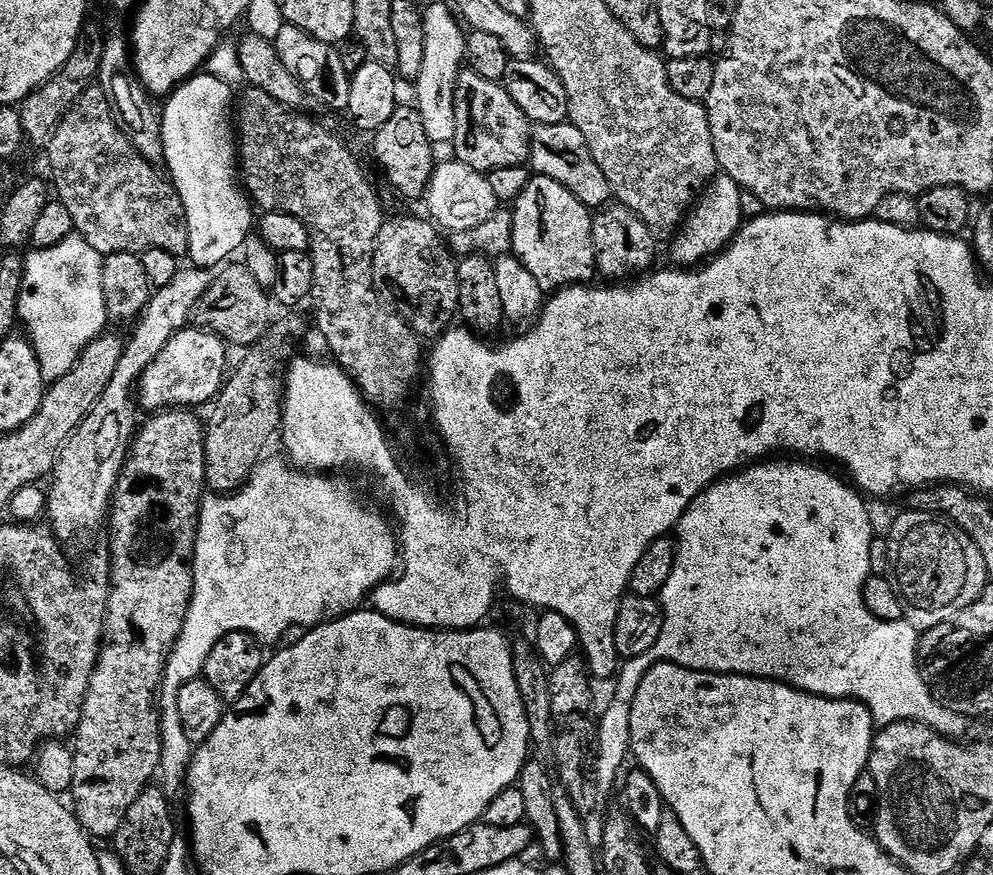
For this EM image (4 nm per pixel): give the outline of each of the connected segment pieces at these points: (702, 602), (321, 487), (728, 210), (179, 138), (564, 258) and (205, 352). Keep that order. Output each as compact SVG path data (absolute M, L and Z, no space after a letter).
M757 462L743 470L737 471L735 474L729 475L727 478L721 478L716 481L715 484L711 484L706 491L703 492L697 500L689 506L686 511L684 511L684 517L680 520L679 524L676 525L674 529L674 543L676 545L676 557L674 558L674 570L670 570L670 578L666 578L666 586L661 590L658 603L660 603L659 611L662 613L662 619L660 620L660 638L653 648L652 652L647 652L642 654L638 658L627 661L619 669L618 675L615 677L614 683L616 682L616 693L612 696L612 701L608 704L608 709L600 716L600 724L596 728L596 738L594 741L594 776L597 781L601 780L604 784L612 784L616 780L616 775L623 773L625 771L624 763L630 760L630 744L627 739L628 734L628 723L630 722L630 710L632 709L632 703L634 702L634 694L638 694L638 686L642 682L642 678L647 674L652 668L654 663L654 656L657 657L659 661L666 664L678 664L683 668L688 668L691 672L714 672L717 674L727 674L729 676L755 676L757 678L763 678L765 680L777 680L785 684L792 685L793 688L800 689L801 692L809 692L811 696L826 696L830 700L857 700L864 704L868 708L868 711L872 713L872 719L877 725L883 726L892 723L898 723L900 721L916 721L919 724L924 724L928 728L932 728L933 731L939 733L945 738L959 738L964 732L964 724L966 724L965 717L958 715L956 712L951 712L946 710L941 704L936 703L936 699L930 694L930 690L926 686L926 682L920 676L920 665L918 663L918 632L917 629L913 628L907 620L878 620L876 617L872 616L864 606L864 590L865 587L873 575L872 572L872 520L868 517L868 508L864 505L863 500L858 496L860 495L853 487L850 487L847 483L843 484L840 480L835 480L828 472L819 472L816 468L810 468L804 466L802 462L796 462L800 464L768 464L772 462Z
M276 462L264 468L258 466L252 471L242 488L231 494L212 494L201 503L200 525L196 531L196 549L192 555L192 601L186 614L186 622L182 626L182 634L178 642L172 647L168 656L168 665L164 667L164 678L162 681L162 708L165 713L171 713L174 709L173 699L180 693L182 686L186 686L191 680L197 679L203 673L206 666L206 658L210 650L218 643L227 641L235 632L245 632L245 637L264 644L279 645L284 635L291 628L304 628L300 630L315 630L325 623L332 622L335 616L344 616L347 612L355 613L361 607L360 603L367 601L372 593L381 584L389 583L399 567L399 543L397 537L388 530L384 521L376 524L376 532L372 532L372 516L359 504L352 500L349 486L342 480L324 474L309 474L299 470L293 470L289 465L285 466Z
M723 174L717 175L688 215L684 217L684 222L678 231L671 237L672 256L680 263L677 265L696 266L709 258L719 257L720 253L727 249L740 233L746 220L744 208L740 205L740 196L742 197L742 189L734 182L734 178Z
M204 75L194 76L167 97L164 121L161 122L160 128L158 127L159 143L164 146L164 160L168 163L172 184L180 195L180 204L184 207L183 223L188 234L186 256L189 256L197 264L193 265L200 270L207 270L206 268L222 263L236 251L239 253L254 228L253 205L238 183L238 144L234 139L234 128L233 125L232 128L228 125L228 103L232 100L232 92L222 81Z
M545 176L529 179L526 190L514 201L512 249L520 265L534 278L534 282L545 290L565 290L573 286L584 286L591 276L597 275L596 247L592 241L593 213L570 190Z
M183 330L171 338L142 374L138 383L138 404L148 414L165 410L196 410L199 404L211 405L225 385L224 341L207 330L190 331Z

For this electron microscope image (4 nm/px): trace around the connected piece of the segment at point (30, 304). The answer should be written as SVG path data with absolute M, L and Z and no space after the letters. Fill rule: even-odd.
M72 240L67 243L66 260L70 264L60 264L60 255L57 249L44 248L35 249L29 251L27 258L23 259L23 280L22 286L19 290L19 314L17 319L19 323L28 328L30 334L28 334L30 343L35 349L36 358L40 361L40 373L44 376L45 381L55 382L60 379L61 376L66 375L67 370L64 368L52 368L52 360L68 360L70 362L78 362L74 358L74 354L81 354L85 347L92 343L97 336L101 335L105 331L104 324L109 323L108 311L104 305L104 291L102 290L102 274L103 261L100 253L96 252L92 246L85 240ZM62 289L68 290L58 296L58 291Z

